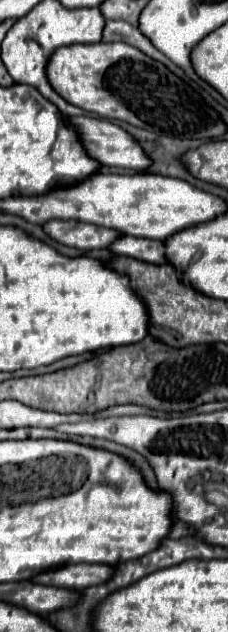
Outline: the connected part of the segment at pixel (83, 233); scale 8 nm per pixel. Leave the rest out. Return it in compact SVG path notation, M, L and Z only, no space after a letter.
M52 219L44 223L44 231L52 239L78 249L110 247L110 241L116 241L122 235L120 231L108 227L100 227L84 221L72 221L72 219Z

